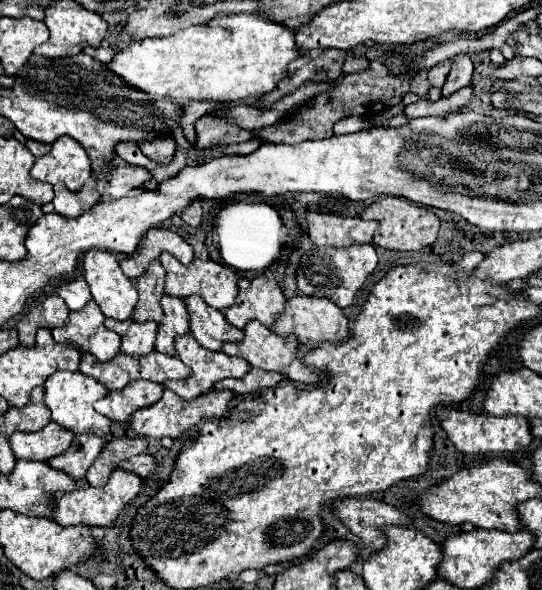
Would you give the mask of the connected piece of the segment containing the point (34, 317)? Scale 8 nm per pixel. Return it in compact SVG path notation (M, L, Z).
M57 294L43 296L37 304L33 304L33 310L29 310L17 324L19 342L23 346L35 344L35 330L37 328L55 328L63 326L67 322L69 308L63 304L63 300Z

